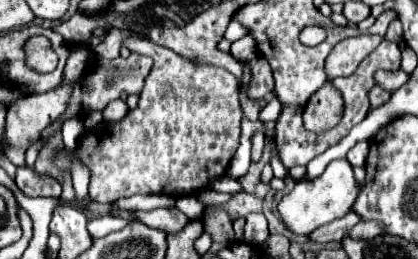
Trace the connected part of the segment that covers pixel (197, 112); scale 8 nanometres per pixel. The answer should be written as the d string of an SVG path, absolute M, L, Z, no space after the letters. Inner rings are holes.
M126 39L124 45L130 49L130 51L136 51L136 53L148 53L152 59L154 59L154 69L152 73L148 75L146 79L146 85L144 85L144 91L140 93L140 103L138 103L138 109L130 111L122 121L118 123L102 123L98 125L96 129L88 129L84 133L84 137L80 139L78 143L78 157L90 167L92 171L92 179L90 179L90 197L98 203L114 203L122 197L132 197L132 195L170 195L170 197L186 197L190 193L196 193L200 189L206 189L210 185L212 179L218 179L226 173L236 149L238 149L238 143L240 143L240 119L242 119L242 107L240 107L240 87L238 87L238 79L228 73L224 67L214 67L214 65L206 65L206 63L196 63L196 61L190 61L178 53L174 53L172 49L166 49L162 45L156 45L152 41L140 41L140 39Z

